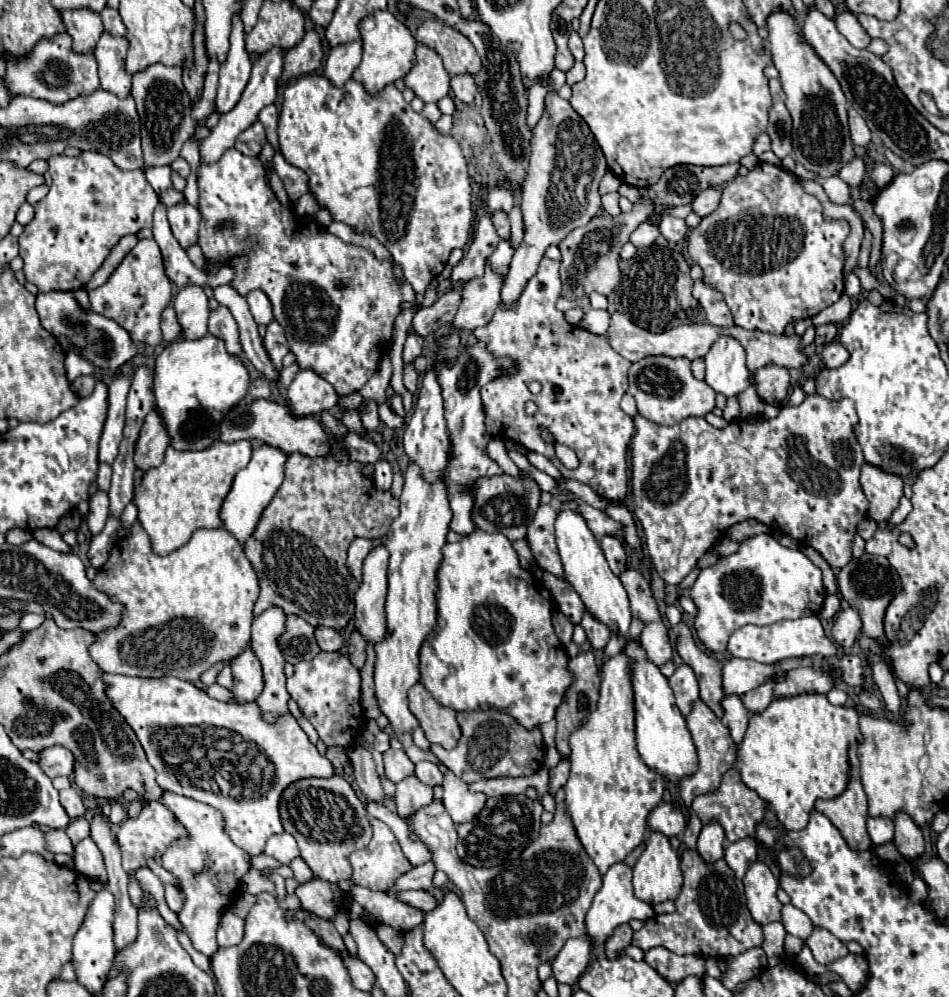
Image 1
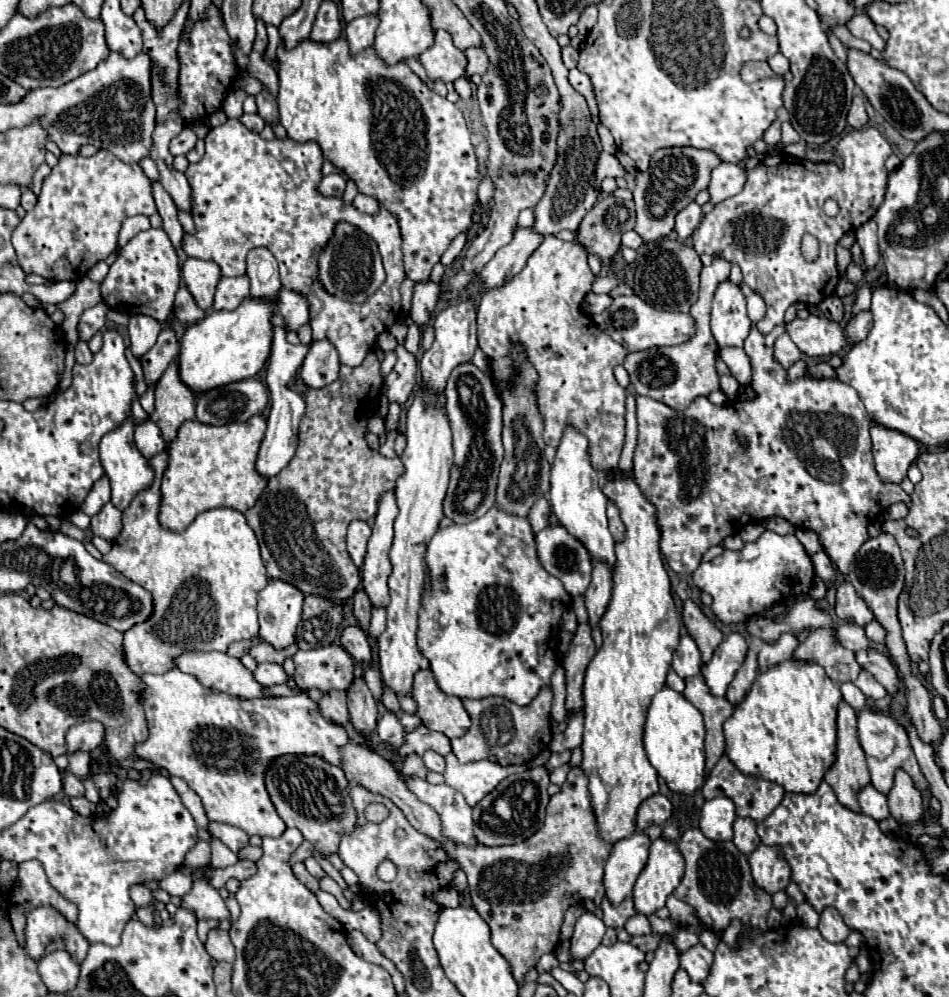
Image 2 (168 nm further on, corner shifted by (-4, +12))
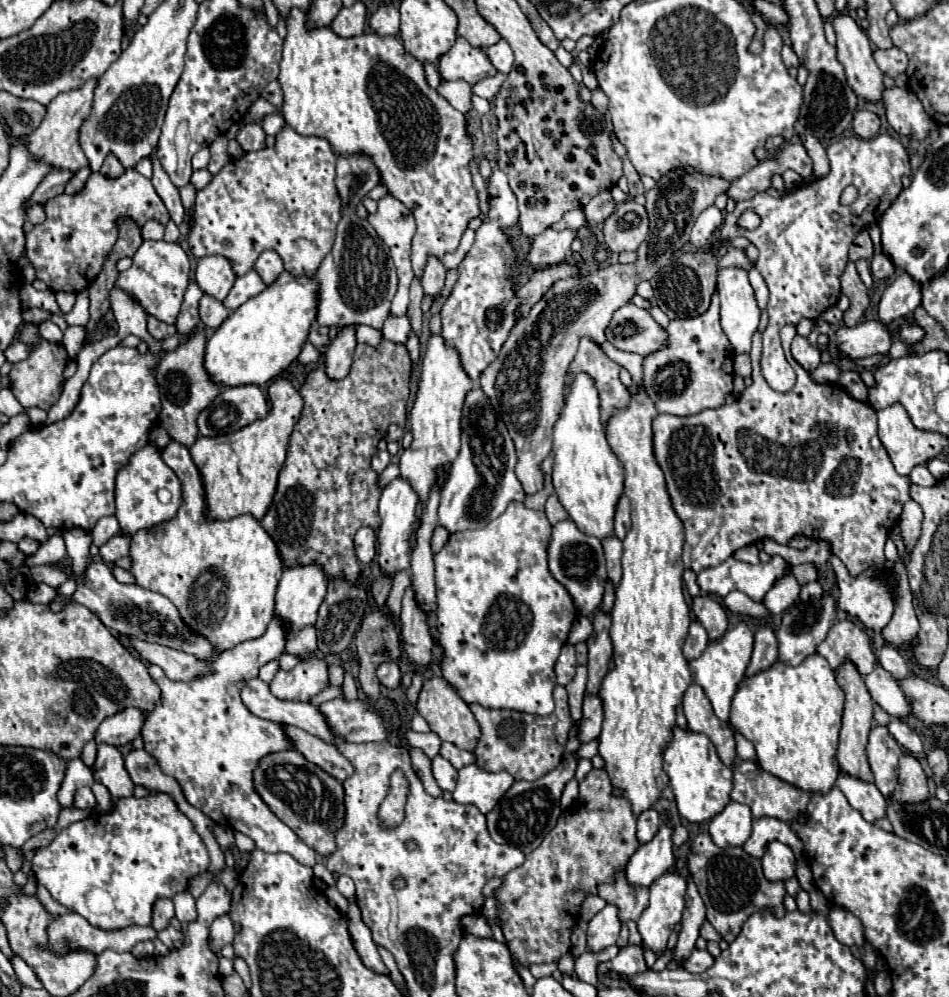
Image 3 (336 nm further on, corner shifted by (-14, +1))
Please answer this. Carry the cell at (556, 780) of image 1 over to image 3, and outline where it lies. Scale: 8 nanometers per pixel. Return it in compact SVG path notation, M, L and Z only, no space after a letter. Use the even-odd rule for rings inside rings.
M589 695L583 701L583 719L579 725L579 741L589 743L599 737L603 723L603 705L599 695Z

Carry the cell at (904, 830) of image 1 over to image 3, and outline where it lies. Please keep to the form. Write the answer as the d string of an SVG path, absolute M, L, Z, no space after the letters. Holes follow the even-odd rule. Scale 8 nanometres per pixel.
M907 753L899 761L899 785L891 799L897 803L921 803L929 799L927 777L919 761Z

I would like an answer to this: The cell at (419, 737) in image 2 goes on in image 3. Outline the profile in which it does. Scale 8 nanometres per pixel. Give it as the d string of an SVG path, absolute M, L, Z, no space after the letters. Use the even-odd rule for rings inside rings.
M441 743L441 755L447 761L451 761L451 765L455 769L461 769L461 767L465 767L465 765L469 765L469 763L475 761L475 757L473 757L471 751L463 751L463 749L455 747L453 743Z

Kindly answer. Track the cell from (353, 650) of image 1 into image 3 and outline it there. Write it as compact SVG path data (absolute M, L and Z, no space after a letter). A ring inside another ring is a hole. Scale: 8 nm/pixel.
M377 579L371 587L371 595L377 603L377 607L383 607L385 601L387 601L387 595L391 591L391 579Z

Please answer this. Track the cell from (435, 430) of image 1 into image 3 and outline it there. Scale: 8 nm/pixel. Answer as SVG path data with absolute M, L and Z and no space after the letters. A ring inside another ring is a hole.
M499 169L491 175L489 205L487 221L477 229L475 243L459 265L459 279L441 309L443 339L447 339L447 347L455 347L463 369L475 381L497 359L509 331L515 325L513 311L519 305L513 291L513 279L517 277L515 253L509 237L503 233L505 227L517 223L519 209L517 199L507 185L507 177Z

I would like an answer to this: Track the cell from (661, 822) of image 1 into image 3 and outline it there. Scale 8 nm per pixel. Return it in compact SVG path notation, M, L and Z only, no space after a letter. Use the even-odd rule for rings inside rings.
M647 809L637 819L637 839L639 843L647 843L655 837L655 831L659 831L663 823L663 815L655 809Z

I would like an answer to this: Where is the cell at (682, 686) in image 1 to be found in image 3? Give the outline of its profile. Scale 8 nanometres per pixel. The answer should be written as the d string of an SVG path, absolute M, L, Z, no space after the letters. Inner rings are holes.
M693 621L691 629L689 629L689 635L685 639L685 645L683 645L685 659L691 661L691 659L695 659L695 655L703 655L703 647L707 647L707 643L709 643L707 631L703 629L701 623Z

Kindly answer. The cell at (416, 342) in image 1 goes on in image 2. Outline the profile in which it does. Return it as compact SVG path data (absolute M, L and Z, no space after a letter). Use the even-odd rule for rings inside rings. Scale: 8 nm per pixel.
M433 280L415 282L413 306L411 306L413 322L419 326L425 326L429 322L429 314L433 312L437 300L439 300L439 284L437 282L433 282Z

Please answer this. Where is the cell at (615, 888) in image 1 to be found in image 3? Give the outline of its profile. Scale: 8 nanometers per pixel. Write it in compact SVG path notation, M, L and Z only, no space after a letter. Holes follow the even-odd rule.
M661 825L659 833L633 853L625 867L625 875L633 887L649 887L659 875L671 869L673 863L675 857L671 843L671 827Z

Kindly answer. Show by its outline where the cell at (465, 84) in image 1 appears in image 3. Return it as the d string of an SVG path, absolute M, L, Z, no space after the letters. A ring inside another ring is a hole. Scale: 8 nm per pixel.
M499 41L495 45L491 45L487 51L487 57L491 59L491 65L499 71L499 73L509 73L511 65L513 65L513 51L507 45L507 41Z

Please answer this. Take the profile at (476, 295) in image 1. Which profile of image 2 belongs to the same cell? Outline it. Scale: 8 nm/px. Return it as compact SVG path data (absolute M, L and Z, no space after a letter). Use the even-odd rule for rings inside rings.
M517 228L513 240L507 246L499 248L493 260L481 270L485 290L495 288L497 284L511 280L517 272L521 272L525 260L529 260L529 256L541 242L543 234L535 232L535 228Z

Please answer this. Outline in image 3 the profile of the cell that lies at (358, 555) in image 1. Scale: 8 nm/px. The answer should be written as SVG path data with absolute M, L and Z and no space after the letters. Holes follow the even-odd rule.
M361 527L357 533L355 533L355 551L357 551L357 559L363 563L363 565L369 565L373 561L373 557L377 555L375 551L375 541L377 541L377 535L371 527Z

